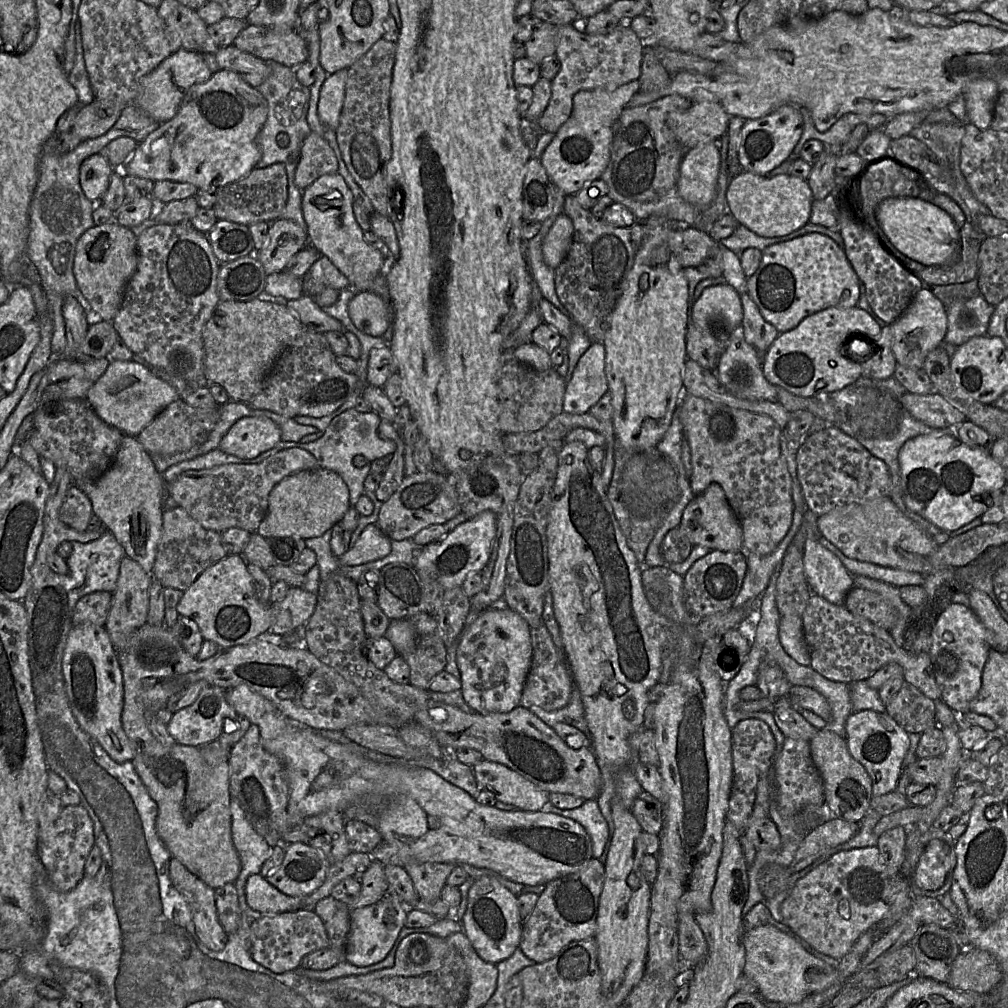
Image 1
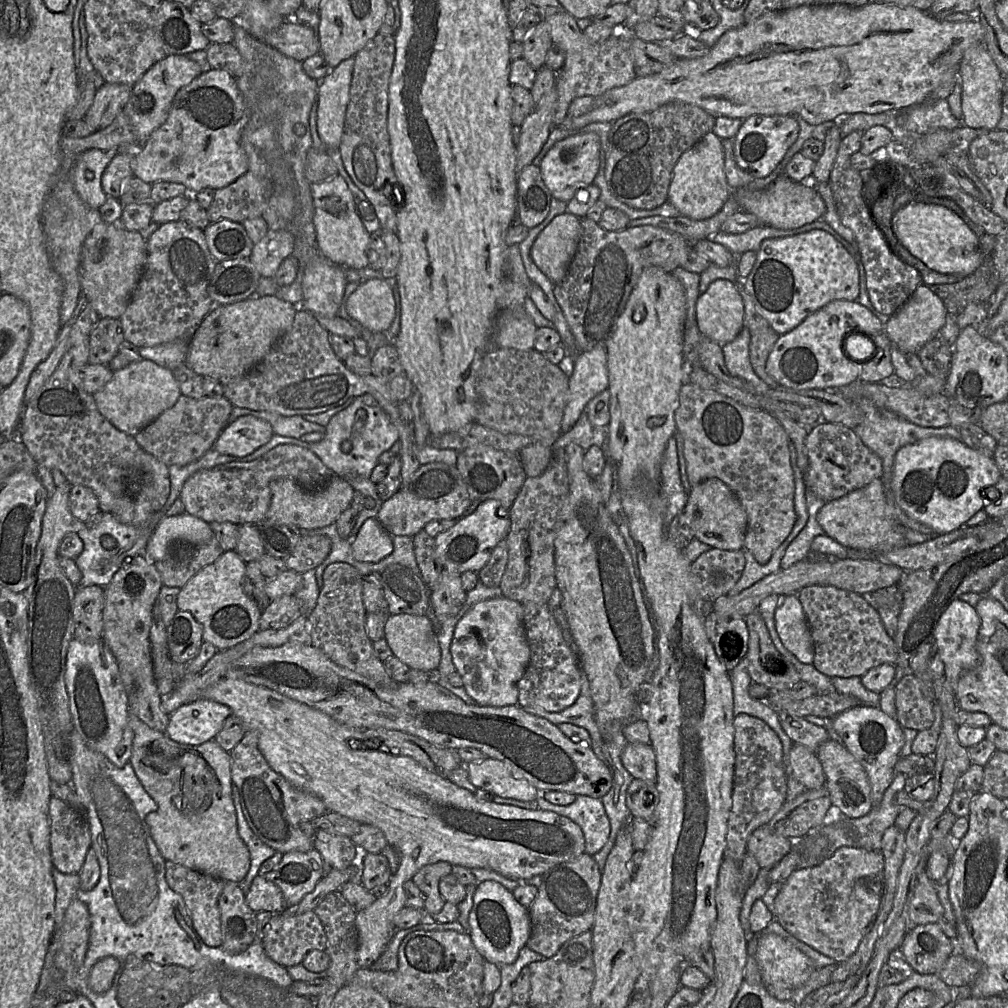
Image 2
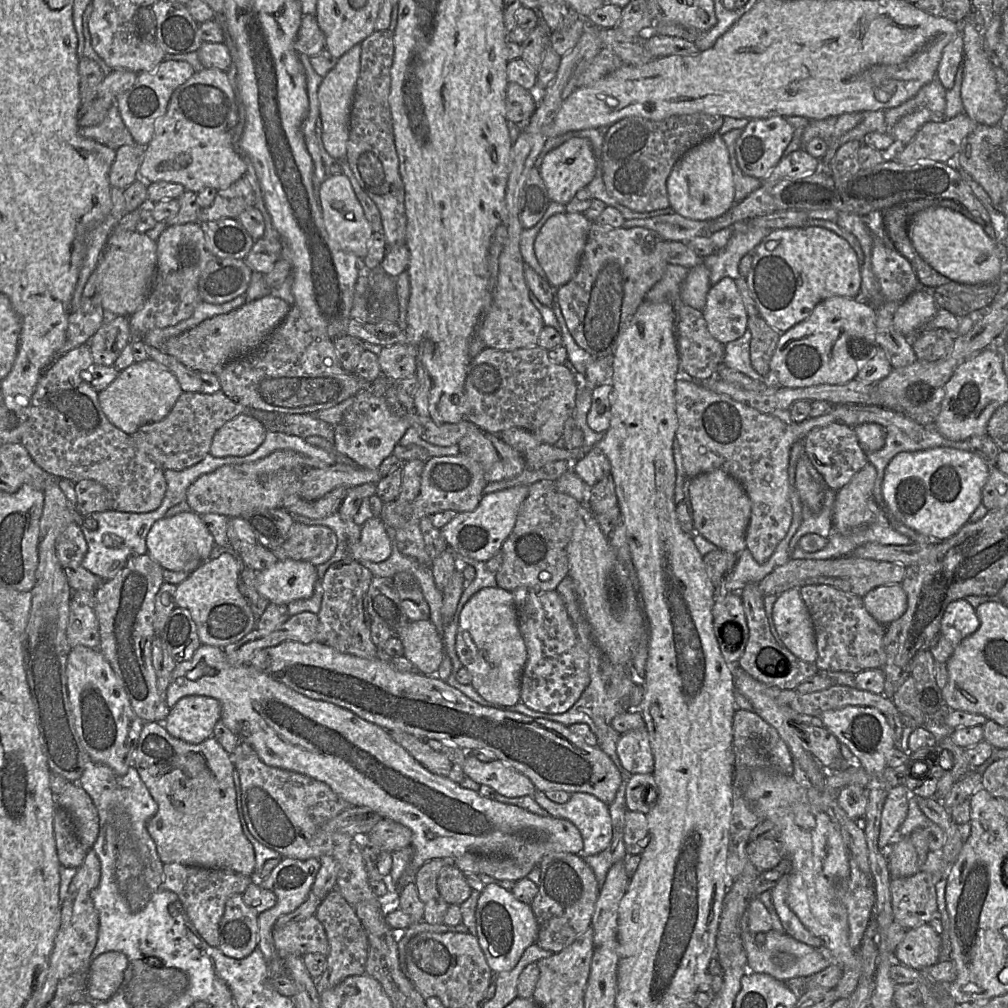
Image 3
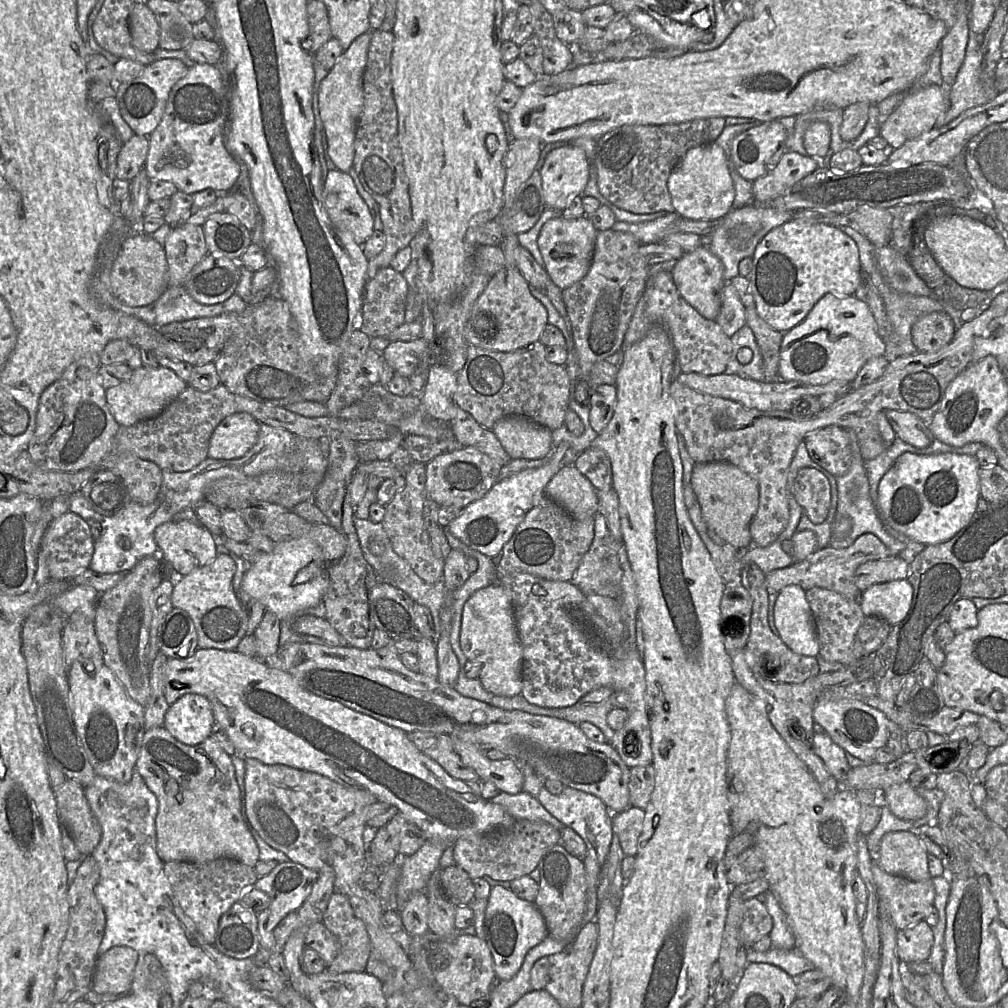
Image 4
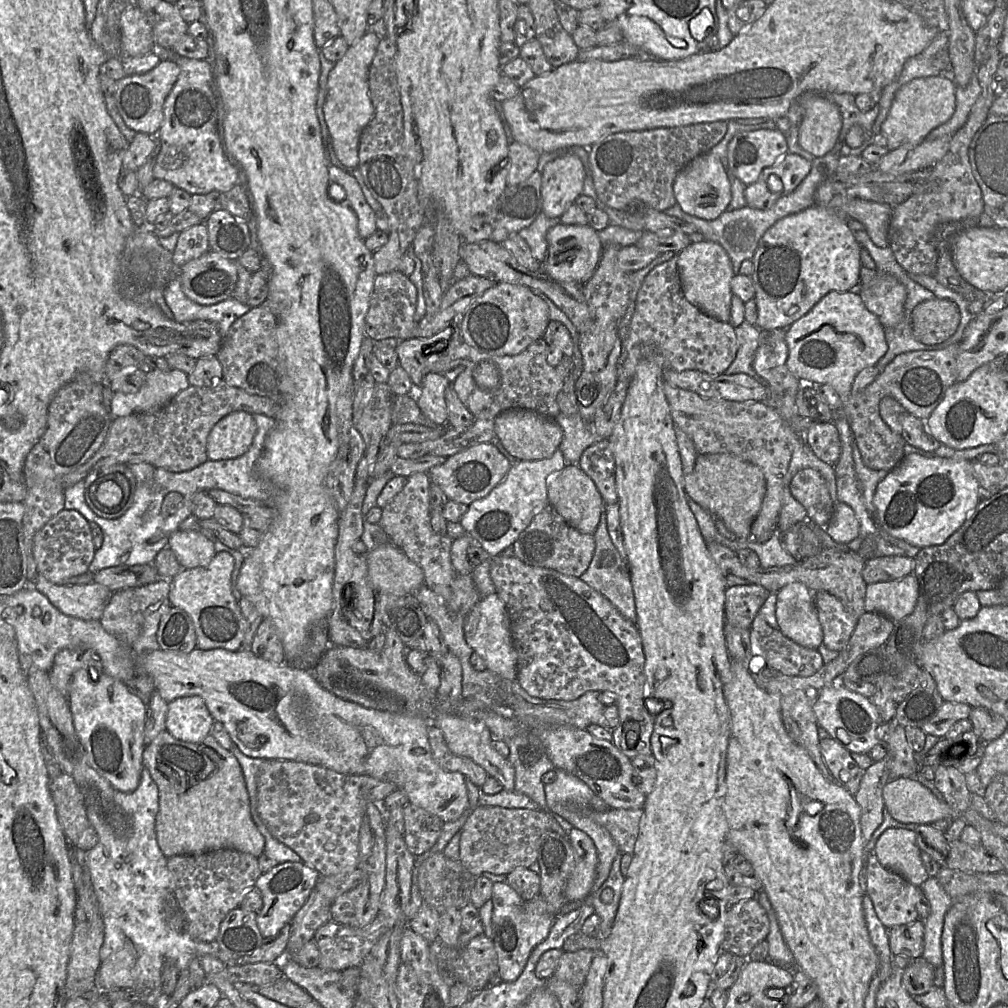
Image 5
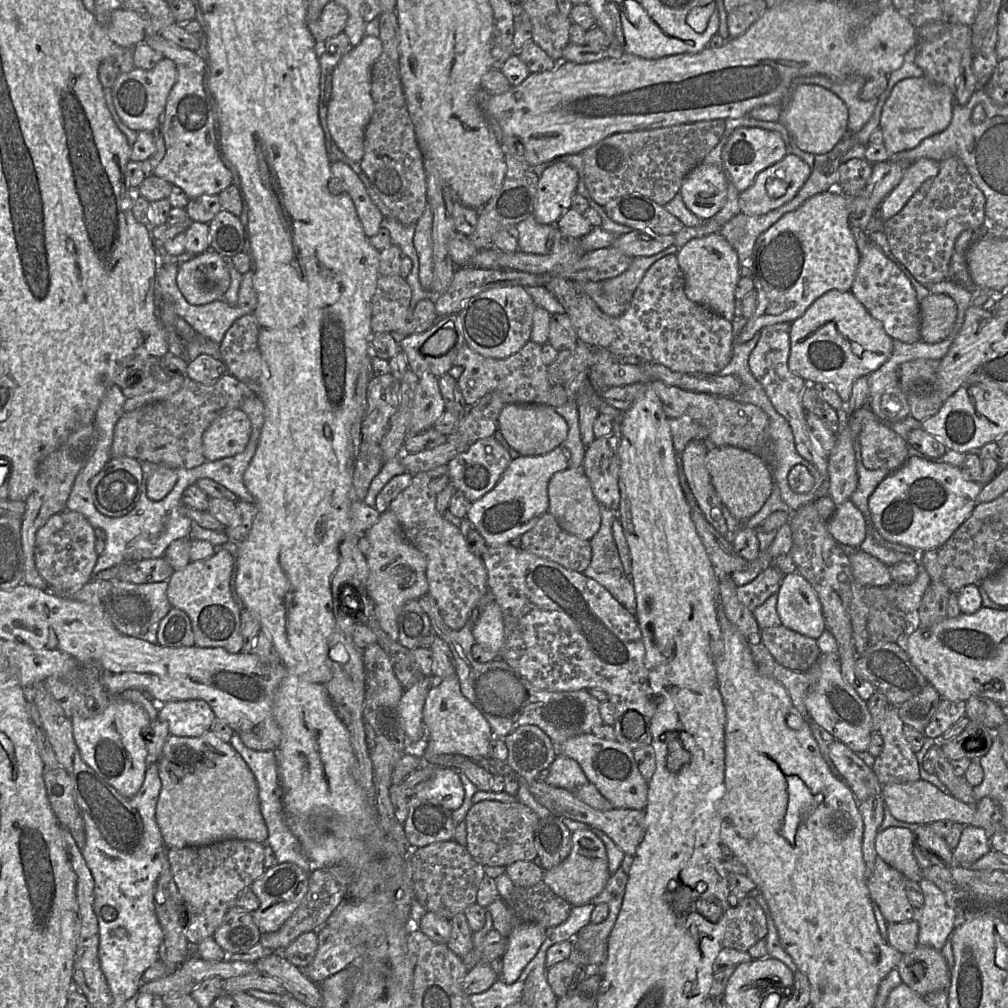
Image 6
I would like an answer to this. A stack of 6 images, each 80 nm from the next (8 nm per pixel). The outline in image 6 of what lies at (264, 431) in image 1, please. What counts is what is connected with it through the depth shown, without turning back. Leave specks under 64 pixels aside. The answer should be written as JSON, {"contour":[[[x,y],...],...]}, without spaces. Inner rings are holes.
{"contour":[[[240,408],[220,415],[202,435],[205,459],[215,461],[242,453],[249,442],[251,431],[251,421]]]}

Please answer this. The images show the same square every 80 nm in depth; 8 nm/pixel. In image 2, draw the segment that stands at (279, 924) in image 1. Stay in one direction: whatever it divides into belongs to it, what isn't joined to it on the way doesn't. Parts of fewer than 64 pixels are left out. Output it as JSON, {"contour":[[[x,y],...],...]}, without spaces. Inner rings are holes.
{"contour":[[[314,910],[302,914],[274,914],[264,926],[260,941],[266,955],[285,968],[302,963],[308,952],[324,951],[327,947],[323,925]]]}

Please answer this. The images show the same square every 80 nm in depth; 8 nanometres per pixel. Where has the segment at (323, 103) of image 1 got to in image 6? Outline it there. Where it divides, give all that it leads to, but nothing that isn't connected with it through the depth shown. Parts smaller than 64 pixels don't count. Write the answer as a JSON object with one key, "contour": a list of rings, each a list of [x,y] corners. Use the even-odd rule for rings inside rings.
{"contour":[[[364,36],[359,44],[343,55],[332,75],[327,125],[337,146],[354,162],[361,162],[364,155],[365,130],[374,113],[371,96],[372,69],[382,52],[382,41],[379,37]]]}

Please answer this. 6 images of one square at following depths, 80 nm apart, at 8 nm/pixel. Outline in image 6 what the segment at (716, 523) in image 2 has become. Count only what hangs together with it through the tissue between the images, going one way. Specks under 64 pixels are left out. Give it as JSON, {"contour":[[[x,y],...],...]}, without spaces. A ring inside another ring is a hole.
{"contour":[[[733,446],[710,447],[705,463],[723,506],[740,522],[757,513],[774,488],[771,468],[759,455],[750,451]]]}

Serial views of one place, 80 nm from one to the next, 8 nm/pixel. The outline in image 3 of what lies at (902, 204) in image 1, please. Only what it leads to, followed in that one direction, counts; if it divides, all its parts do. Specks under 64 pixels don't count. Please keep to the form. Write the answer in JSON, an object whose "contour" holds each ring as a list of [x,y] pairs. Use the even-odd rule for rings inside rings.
{"contour":[[[930,207],[914,214],[908,223],[909,238],[919,255],[937,272],[951,281],[965,284],[982,284],[995,282],[1002,270],[999,246],[979,224],[947,207]]]}

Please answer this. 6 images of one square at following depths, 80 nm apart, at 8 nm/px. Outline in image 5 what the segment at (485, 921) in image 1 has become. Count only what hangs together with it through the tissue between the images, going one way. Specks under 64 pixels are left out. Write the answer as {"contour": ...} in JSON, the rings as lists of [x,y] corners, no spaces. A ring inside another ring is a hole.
{"contour":[[[507,882],[493,883],[491,900],[491,939],[497,955],[499,977],[504,982],[513,982],[522,973],[535,946],[547,938],[556,915],[548,912],[546,902],[539,895],[532,900],[524,900]]]}

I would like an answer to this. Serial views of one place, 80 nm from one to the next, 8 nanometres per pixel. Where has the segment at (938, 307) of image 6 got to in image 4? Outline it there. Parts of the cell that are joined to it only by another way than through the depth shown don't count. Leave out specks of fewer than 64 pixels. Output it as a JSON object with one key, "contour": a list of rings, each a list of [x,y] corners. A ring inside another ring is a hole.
{"contour":[[[946,312],[920,316],[912,326],[912,341],[918,352],[935,352],[949,344],[956,333],[955,324]]]}

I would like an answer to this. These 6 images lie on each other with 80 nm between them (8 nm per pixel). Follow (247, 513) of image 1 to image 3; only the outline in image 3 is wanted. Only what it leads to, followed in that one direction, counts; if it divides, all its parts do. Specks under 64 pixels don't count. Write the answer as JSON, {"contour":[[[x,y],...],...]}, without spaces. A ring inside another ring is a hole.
{"contour":[[[276,450],[258,461],[224,465],[200,476],[188,488],[186,502],[199,516],[217,513],[228,518],[239,517],[255,509],[285,508],[299,499],[314,501],[338,487],[377,484],[382,478],[378,469],[363,468],[345,455],[335,455],[335,460],[335,464],[328,465],[293,450]]]}

